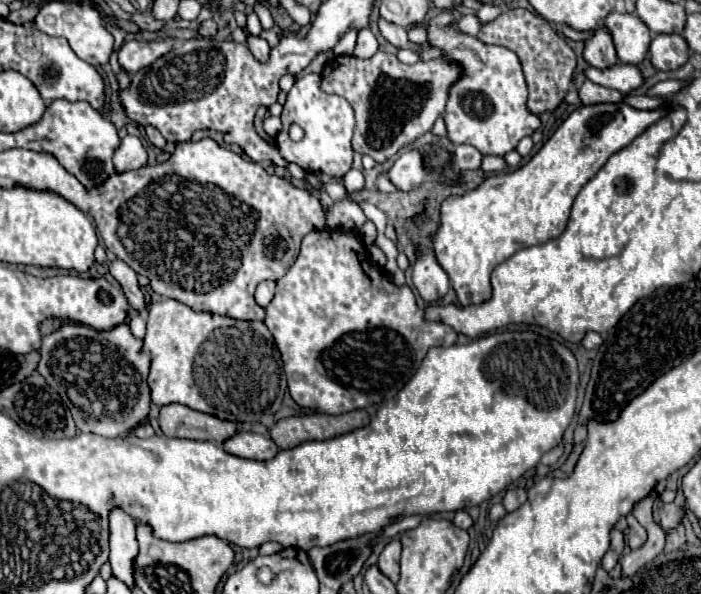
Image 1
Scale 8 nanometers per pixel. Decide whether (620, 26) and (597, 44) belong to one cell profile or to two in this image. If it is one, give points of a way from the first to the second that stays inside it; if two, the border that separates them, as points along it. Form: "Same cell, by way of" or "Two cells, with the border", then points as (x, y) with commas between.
Two cells, with the border (602, 25), (606, 25), (606, 27), (611, 31), (612, 39), (614, 40), (614, 45), (617, 51), (618, 61)

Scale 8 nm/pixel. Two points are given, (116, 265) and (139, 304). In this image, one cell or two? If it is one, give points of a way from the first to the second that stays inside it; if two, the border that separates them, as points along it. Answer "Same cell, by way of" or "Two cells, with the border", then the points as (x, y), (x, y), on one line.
Same cell, by way of (132, 297)

